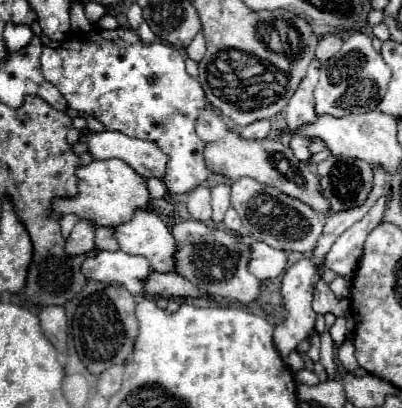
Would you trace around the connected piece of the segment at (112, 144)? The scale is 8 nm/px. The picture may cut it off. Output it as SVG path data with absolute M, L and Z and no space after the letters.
M80 132L80 140L88 144L88 154L94 160L118 158L124 160L136 174L144 178L162 178L168 156L150 140L130 138L122 132Z

